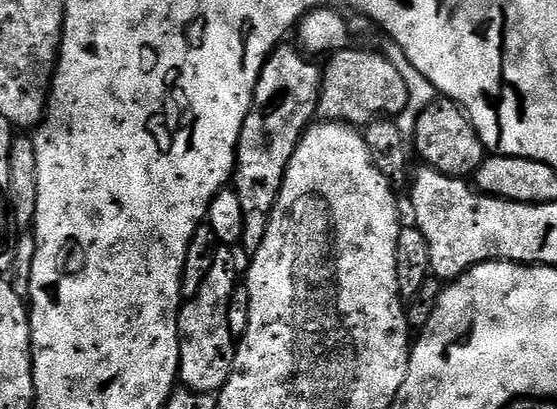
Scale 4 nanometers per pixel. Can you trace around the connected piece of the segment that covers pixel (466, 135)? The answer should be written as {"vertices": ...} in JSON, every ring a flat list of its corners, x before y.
{"vertices":[[437,98,424,110,416,122,415,134,412,139,412,148,422,159,421,163,427,168,435,168,445,176,459,178,473,177,486,159,486,147,480,142,472,122,466,117,465,111,459,108,453,100]]}

